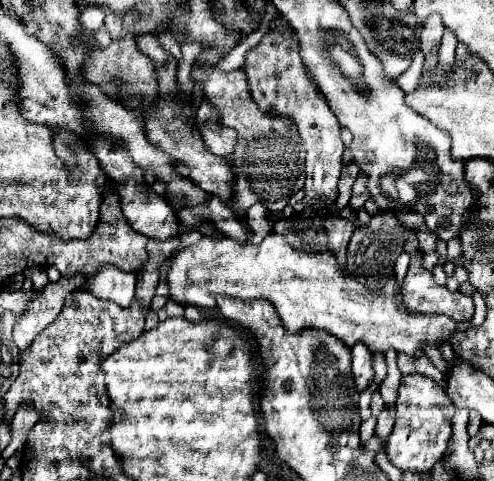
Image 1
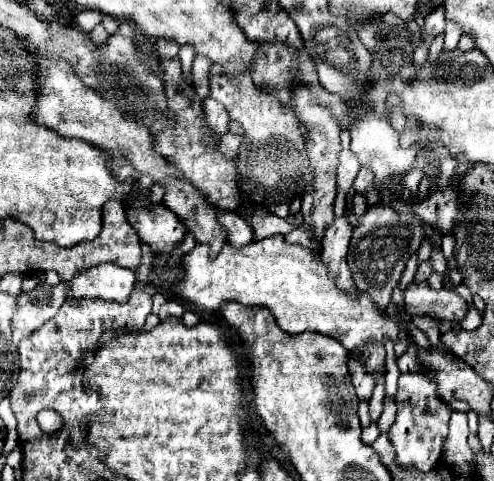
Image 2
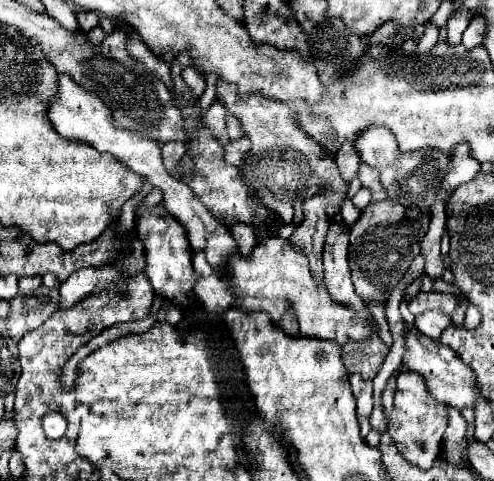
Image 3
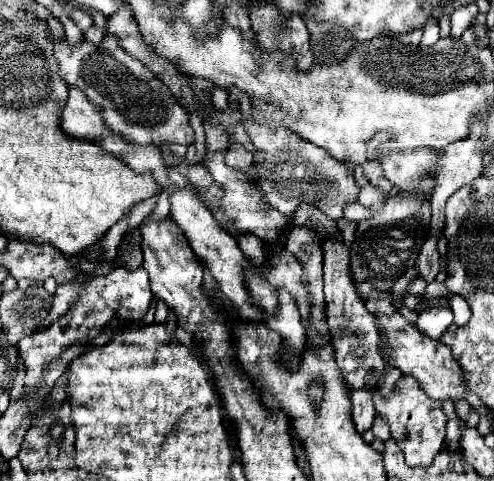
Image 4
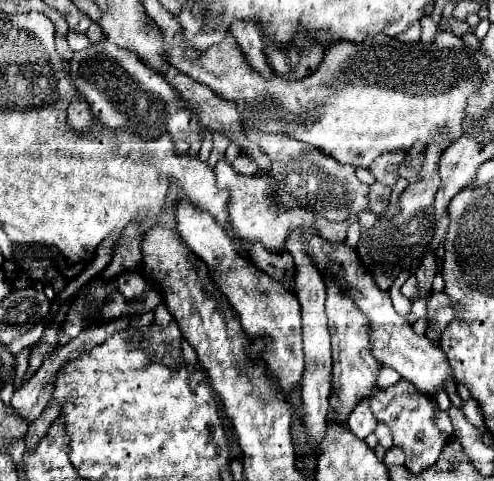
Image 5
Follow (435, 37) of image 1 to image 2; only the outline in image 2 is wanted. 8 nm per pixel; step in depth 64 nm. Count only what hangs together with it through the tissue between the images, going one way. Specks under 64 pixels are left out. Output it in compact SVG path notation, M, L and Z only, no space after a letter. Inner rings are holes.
M434 10L430 12L426 18L424 18L424 30L422 30L422 40L426 40L426 36L438 36L444 32L444 26L446 26L446 20L444 20L444 14L440 10Z

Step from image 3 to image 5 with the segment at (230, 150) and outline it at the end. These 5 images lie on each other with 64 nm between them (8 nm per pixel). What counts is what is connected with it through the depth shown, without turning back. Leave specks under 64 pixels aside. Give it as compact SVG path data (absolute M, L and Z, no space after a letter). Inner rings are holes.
M240 152L240 156L232 162L232 168L236 170L236 172L240 172L240 174L254 174L256 170L258 170L258 166L256 166L256 162L250 158L250 156L246 156L244 152Z

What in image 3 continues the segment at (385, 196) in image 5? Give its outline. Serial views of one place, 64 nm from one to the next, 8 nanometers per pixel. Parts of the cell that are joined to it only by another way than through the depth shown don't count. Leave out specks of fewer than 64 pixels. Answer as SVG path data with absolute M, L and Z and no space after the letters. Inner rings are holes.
M361 188L351 200L353 204L362 211L371 203L371 192L366 188Z

